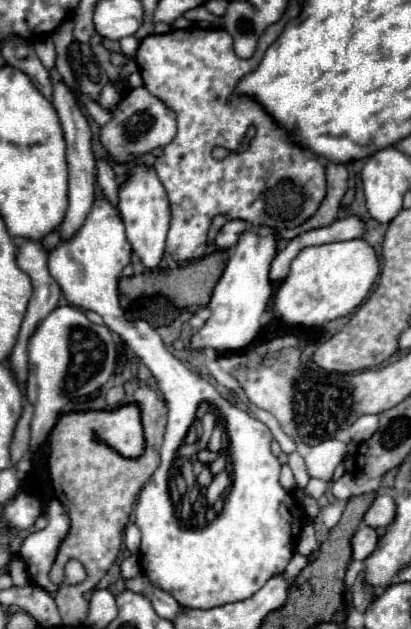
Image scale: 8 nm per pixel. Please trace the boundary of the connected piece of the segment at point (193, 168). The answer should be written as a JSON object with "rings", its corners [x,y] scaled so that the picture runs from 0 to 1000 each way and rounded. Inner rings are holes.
{"rings":[[[698,27],[664,37],[635,56],[630,75],[611,91],[620,97],[572,87],[567,62],[547,46],[426,46],[401,56],[353,59],[333,78],[328,97],[353,141],[426,176],[431,186],[431,215],[377,256],[377,272],[411,313],[416,355],[406,402],[426,415],[470,415],[499,405],[499,374],[513,348],[533,339],[625,361],[659,361],[679,370],[737,358],[791,316],[791,262],[757,240],[703,227],[693,205],[611,154],[567,151],[577,129],[630,103],[650,75],[693,46],[693,37]],[[606,202],[620,202],[620,218],[606,224],[606,234],[582,243],[577,237],[591,231]],[[518,234],[543,234],[562,243],[528,256],[513,246]],[[616,237],[650,237],[635,259],[650,262],[650,275],[625,281],[625,291],[616,291],[611,269]]]}

